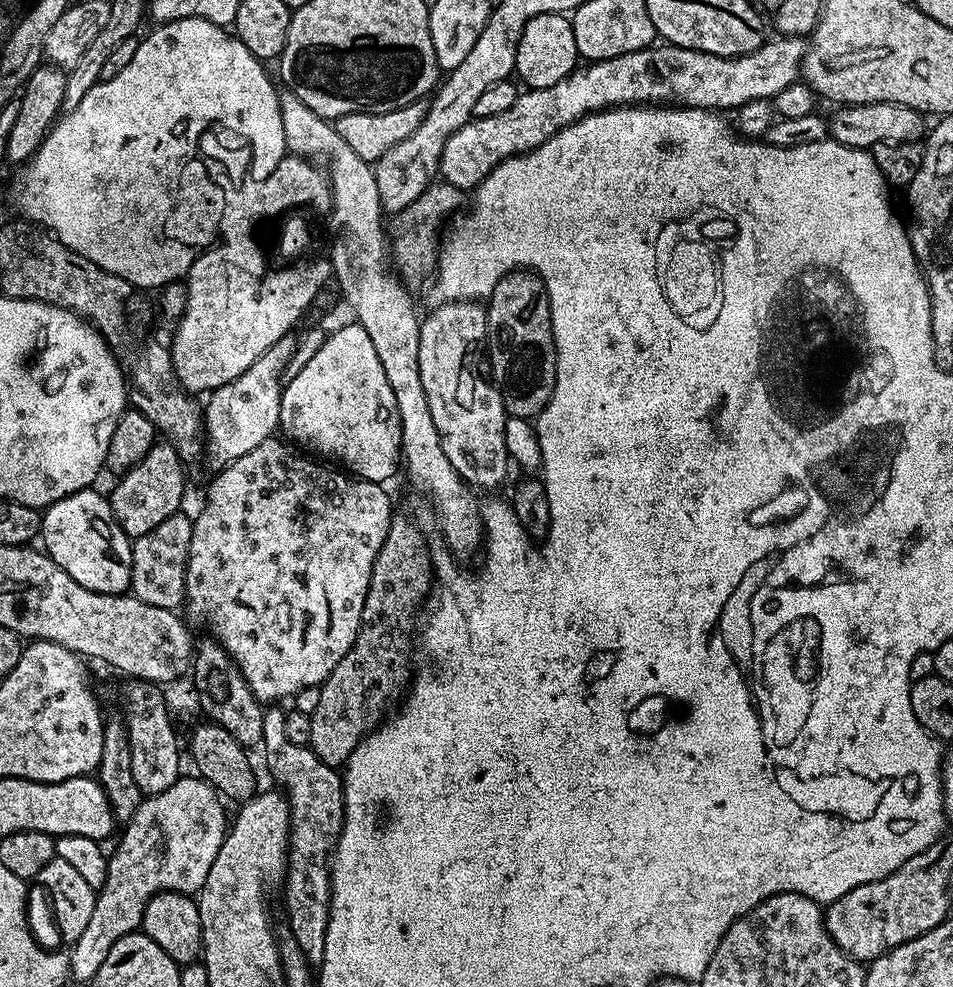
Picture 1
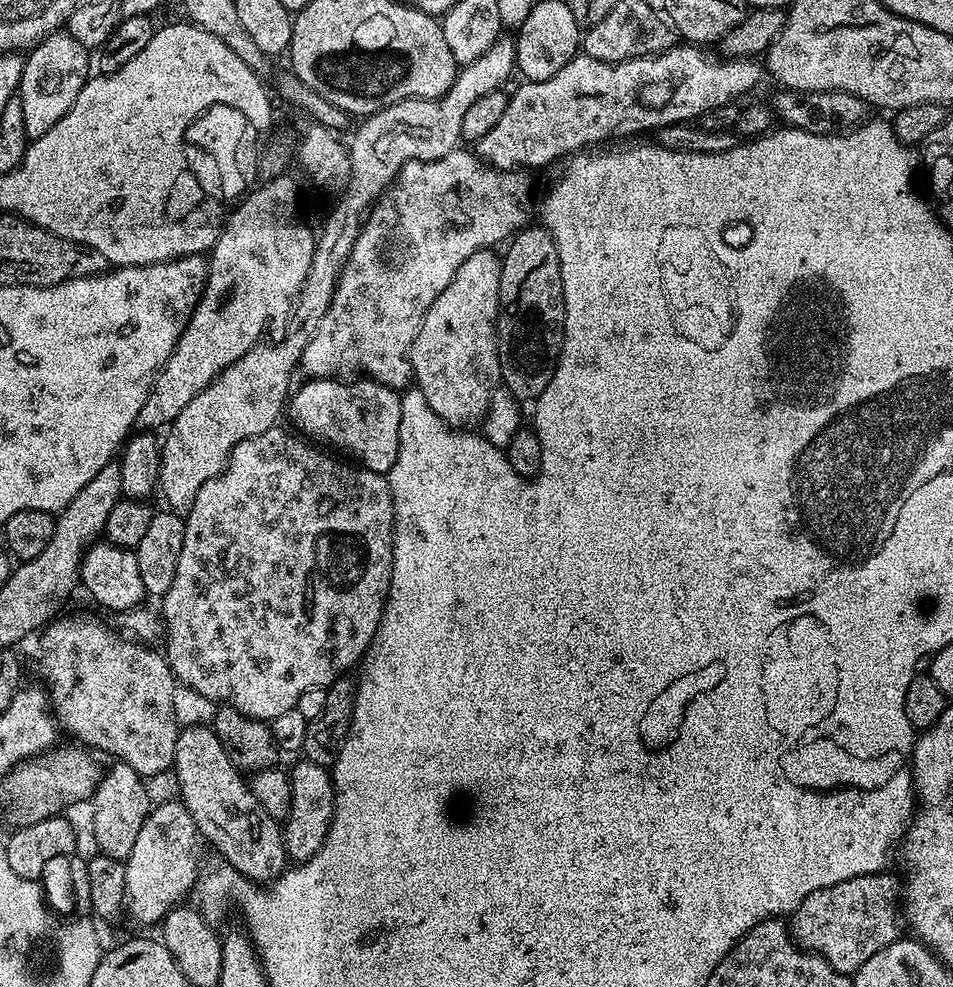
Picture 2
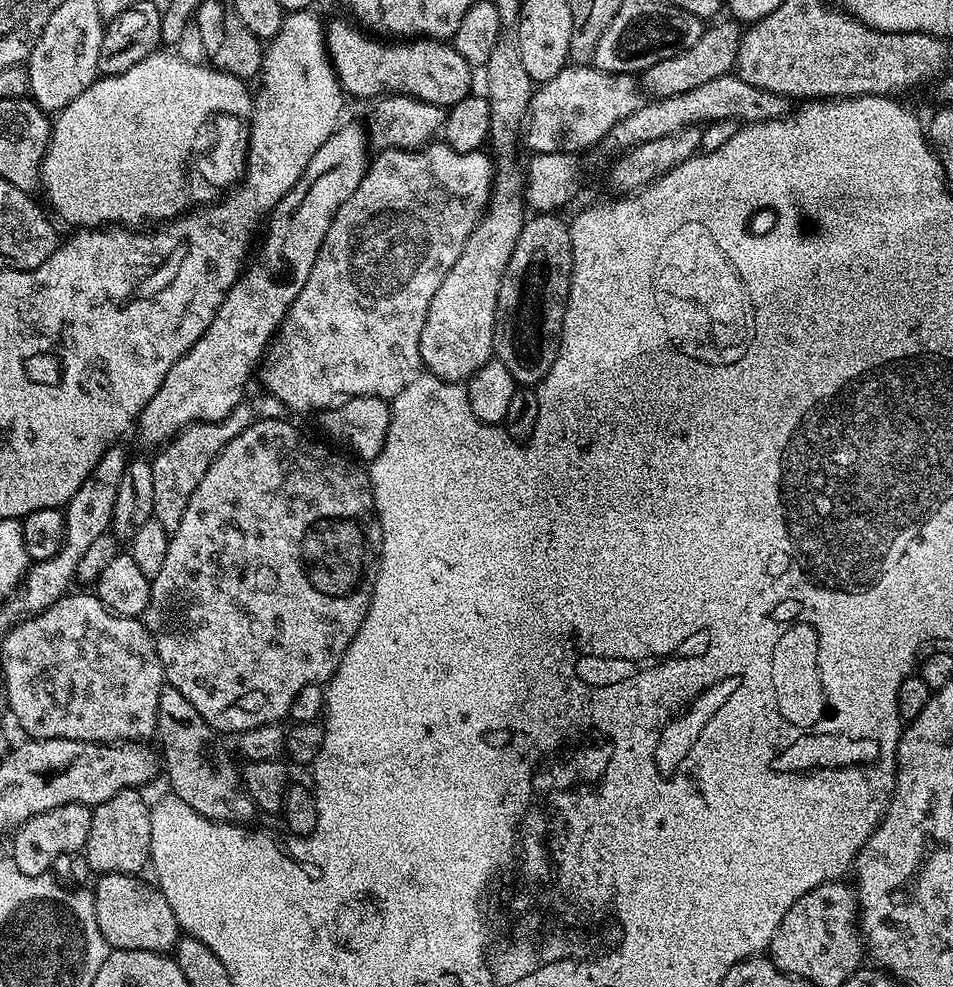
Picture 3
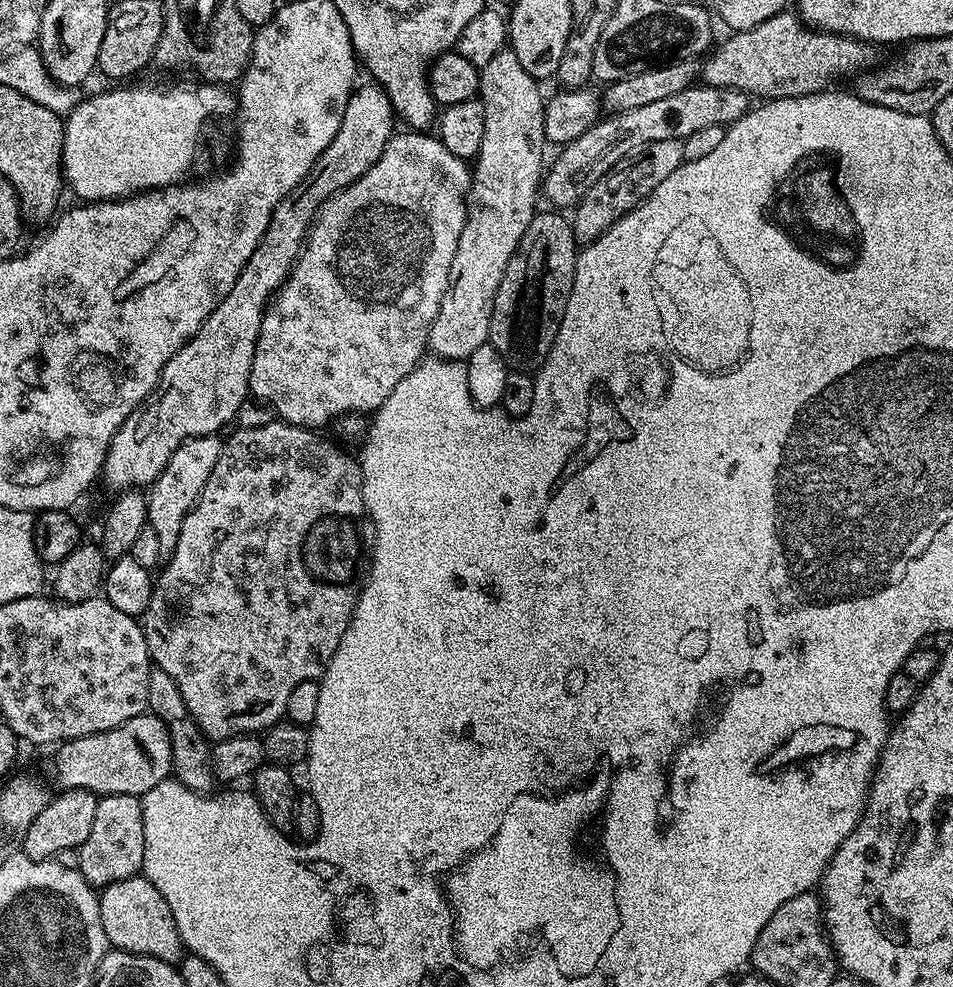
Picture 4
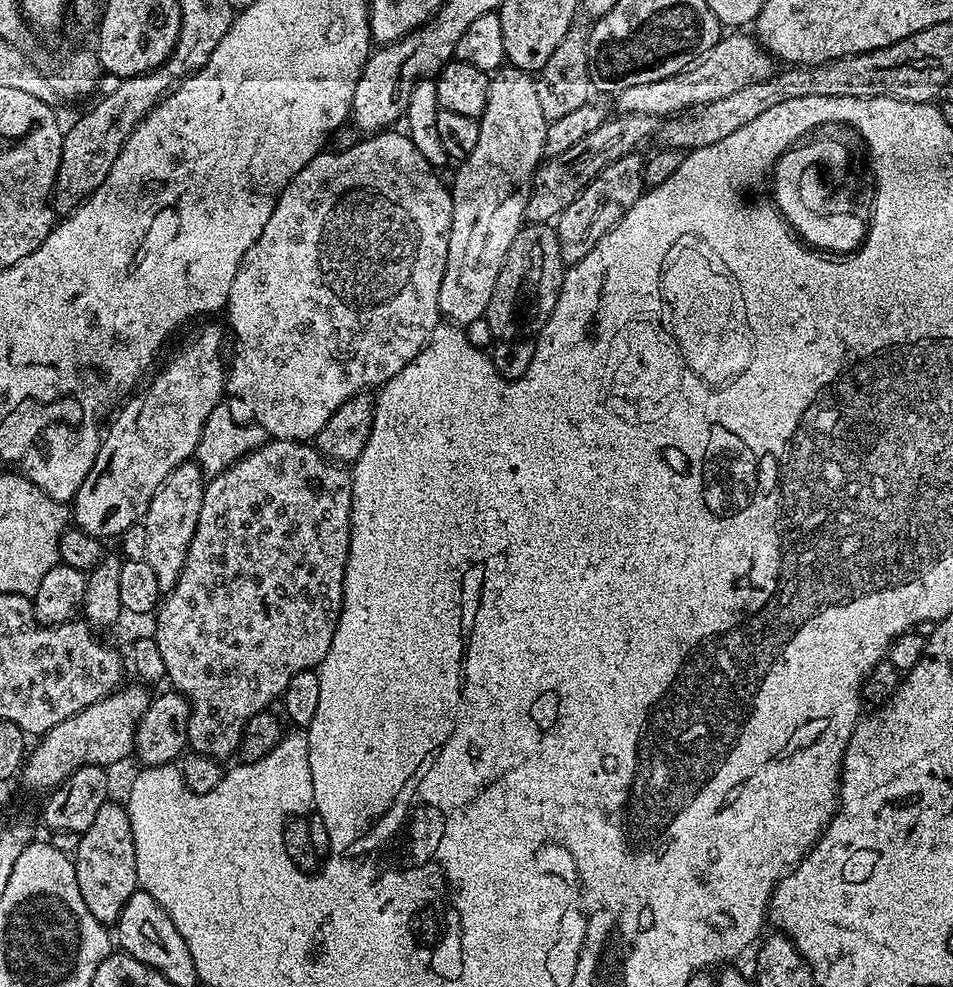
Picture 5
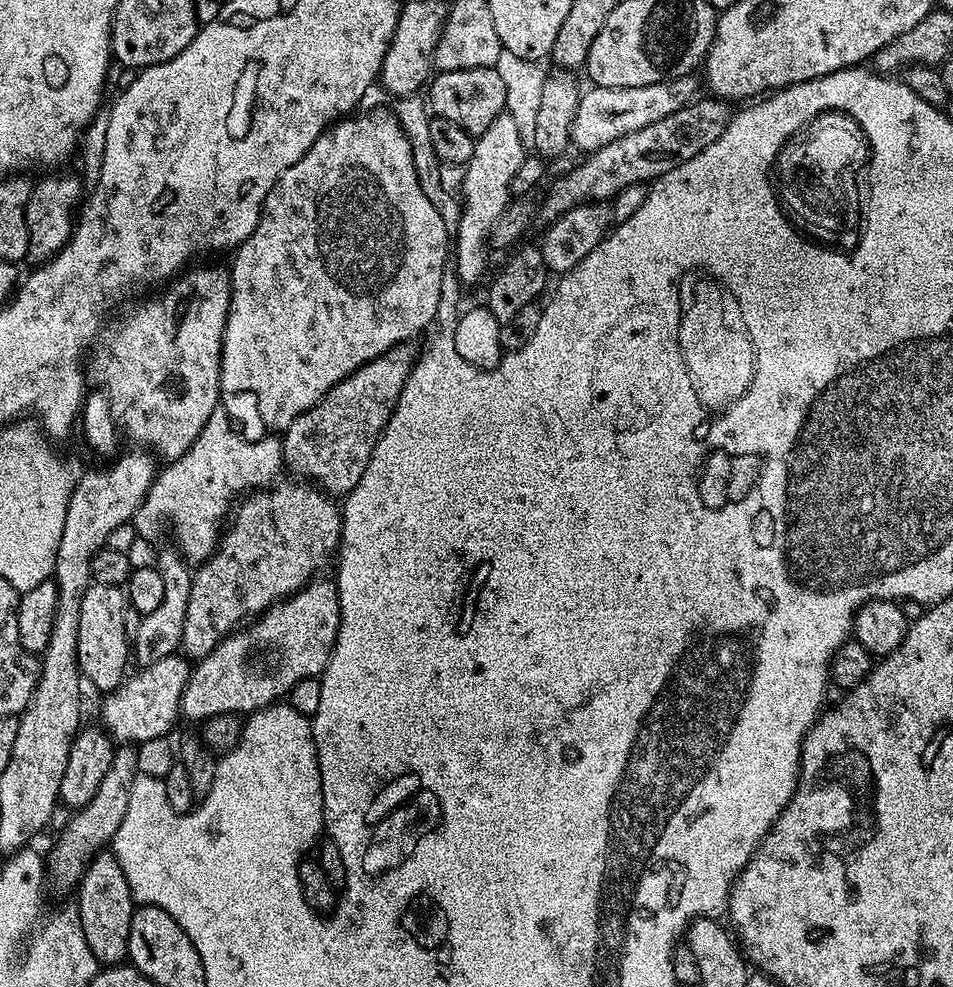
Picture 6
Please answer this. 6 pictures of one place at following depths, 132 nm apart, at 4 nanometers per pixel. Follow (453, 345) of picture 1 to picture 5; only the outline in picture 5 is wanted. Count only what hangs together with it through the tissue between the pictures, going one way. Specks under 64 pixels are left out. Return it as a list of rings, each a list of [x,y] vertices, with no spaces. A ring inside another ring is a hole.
[[[504,66],[499,69],[489,79],[488,93],[486,94],[486,110],[478,117],[480,121],[480,129],[478,130],[478,142],[474,146],[474,150],[470,150],[470,154],[465,160],[459,161],[456,177],[450,180],[450,191],[452,193],[452,221],[450,222],[450,242],[446,250],[446,270],[442,274],[442,290],[438,294],[438,302],[440,303],[440,314],[445,321],[453,320],[453,325],[467,326],[474,322],[475,319],[485,318],[490,306],[490,294],[494,294],[494,282],[498,282],[498,270],[502,270],[502,262],[506,258],[506,250],[510,250],[510,242],[514,242],[514,238],[520,233],[526,221],[526,206],[528,199],[532,193],[532,179],[537,168],[540,167],[545,159],[544,147],[546,146],[546,130],[550,121],[542,114],[542,105],[538,102],[538,90],[536,89],[535,79],[529,73],[524,72],[521,68],[513,68]]]

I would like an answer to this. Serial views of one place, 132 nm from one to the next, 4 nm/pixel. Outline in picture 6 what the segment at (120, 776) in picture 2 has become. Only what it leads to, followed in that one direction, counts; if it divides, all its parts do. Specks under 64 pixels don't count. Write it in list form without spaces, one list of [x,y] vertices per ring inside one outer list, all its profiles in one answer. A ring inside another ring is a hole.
[[[103,850],[89,862],[84,876],[80,879],[79,892],[80,897],[74,904],[80,913],[80,925],[86,938],[86,946],[90,946],[90,954],[94,954],[97,965],[125,963],[128,960],[128,939],[134,901],[130,886],[126,882],[126,874],[122,874],[122,866],[118,866],[118,858],[113,856],[111,851]]]

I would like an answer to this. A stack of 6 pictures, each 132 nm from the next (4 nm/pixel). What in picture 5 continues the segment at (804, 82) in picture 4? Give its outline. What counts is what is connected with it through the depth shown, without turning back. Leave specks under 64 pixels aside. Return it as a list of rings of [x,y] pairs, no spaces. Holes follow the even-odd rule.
[[[724,34],[706,54],[702,54],[690,68],[683,68],[670,78],[658,82],[642,82],[642,86],[630,86],[616,97],[616,104],[621,113],[633,112],[643,116],[672,118],[689,110],[701,108],[703,104],[718,102],[718,98],[727,98],[744,86],[762,82],[773,75],[773,57],[760,46],[759,40],[751,35]],[[732,35],[732,36],[728,36]]]

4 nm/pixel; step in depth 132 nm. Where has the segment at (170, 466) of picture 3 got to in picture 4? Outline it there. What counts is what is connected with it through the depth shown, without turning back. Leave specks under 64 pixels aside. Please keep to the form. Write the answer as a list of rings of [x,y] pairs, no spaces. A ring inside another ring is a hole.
[[[219,435],[199,436],[193,440],[184,440],[174,454],[166,462],[162,474],[147,489],[148,527],[158,534],[158,546],[161,557],[172,555],[174,546],[178,546],[178,534],[182,534],[182,522],[188,511],[198,502],[198,494],[202,494],[202,486],[206,486],[206,478],[214,470],[214,462],[218,462],[218,454],[222,447]]]

